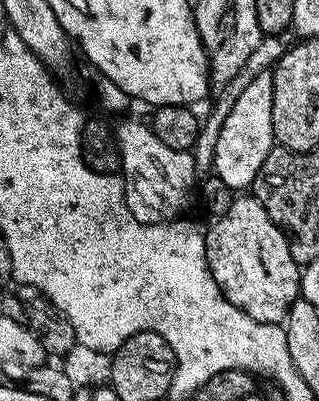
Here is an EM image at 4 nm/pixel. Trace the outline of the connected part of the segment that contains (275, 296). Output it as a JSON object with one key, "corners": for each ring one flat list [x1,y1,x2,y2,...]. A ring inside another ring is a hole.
{"corners":[[253,196,235,197,228,212,213,219,206,235,206,259,208,268,220,288,220,292,236,308,240,308,252,320,281,323,287,317,290,306,300,297,300,264,292,256,287,235,268,216,262,203]]}

